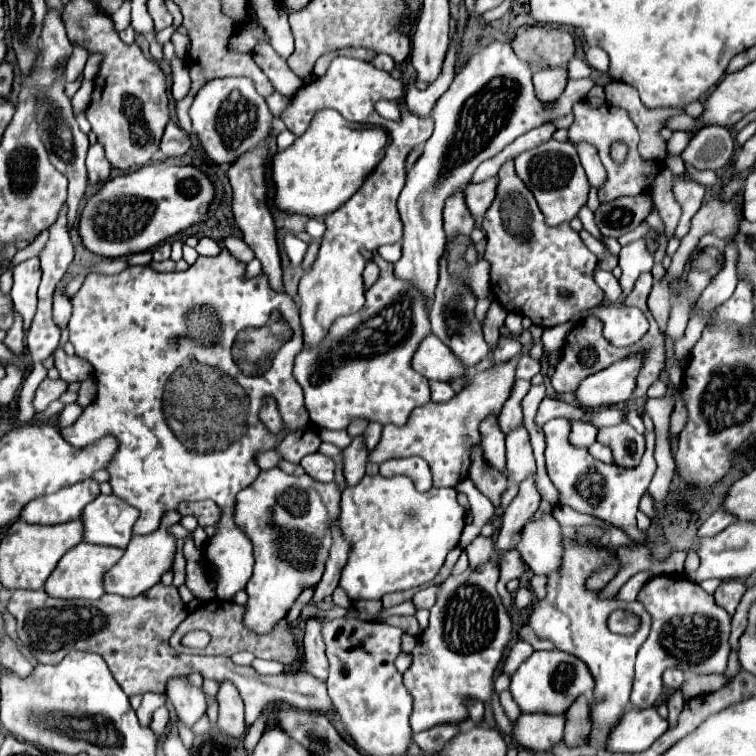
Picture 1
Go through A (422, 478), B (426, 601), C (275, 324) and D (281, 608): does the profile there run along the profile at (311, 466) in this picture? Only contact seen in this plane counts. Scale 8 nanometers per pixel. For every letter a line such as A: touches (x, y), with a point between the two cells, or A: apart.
A: apart
B: apart
C: apart
D: touches (317, 479)

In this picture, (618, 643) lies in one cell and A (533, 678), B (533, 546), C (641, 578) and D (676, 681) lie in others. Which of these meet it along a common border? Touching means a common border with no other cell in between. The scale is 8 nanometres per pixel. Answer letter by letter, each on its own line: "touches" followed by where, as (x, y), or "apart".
A: touches (583, 663)
B: touches (562, 557)
C: touches (624, 601)
D: apart

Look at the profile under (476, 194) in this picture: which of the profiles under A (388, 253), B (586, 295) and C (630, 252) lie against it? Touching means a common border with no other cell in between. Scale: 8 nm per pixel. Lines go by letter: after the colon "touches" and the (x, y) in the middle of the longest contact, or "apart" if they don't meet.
A: apart
B: touches (494, 199)
C: apart

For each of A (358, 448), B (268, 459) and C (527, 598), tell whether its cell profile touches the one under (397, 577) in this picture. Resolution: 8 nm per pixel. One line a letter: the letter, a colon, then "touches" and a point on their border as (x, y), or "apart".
A: touches (356, 483)
B: apart
C: apart

